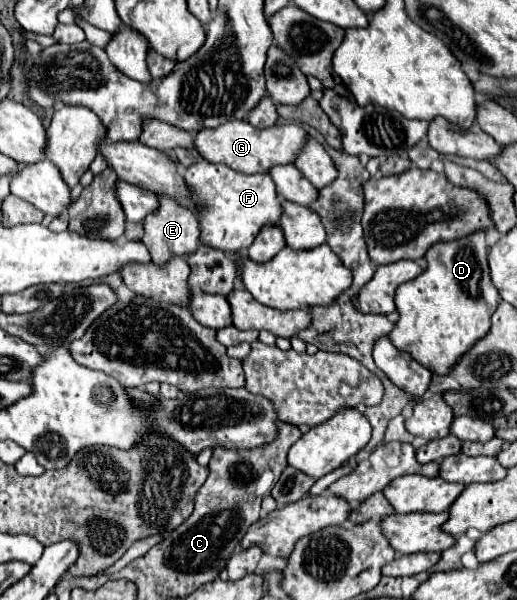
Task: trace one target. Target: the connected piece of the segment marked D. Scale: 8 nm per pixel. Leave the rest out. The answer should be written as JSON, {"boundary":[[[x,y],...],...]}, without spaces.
{"boundary":[[[473,231],[451,243],[439,241],[425,253],[425,261],[425,271],[395,291],[399,319],[389,337],[397,349],[411,353],[421,365],[443,375],[477,339],[489,333],[499,293],[489,277],[485,231]]]}

